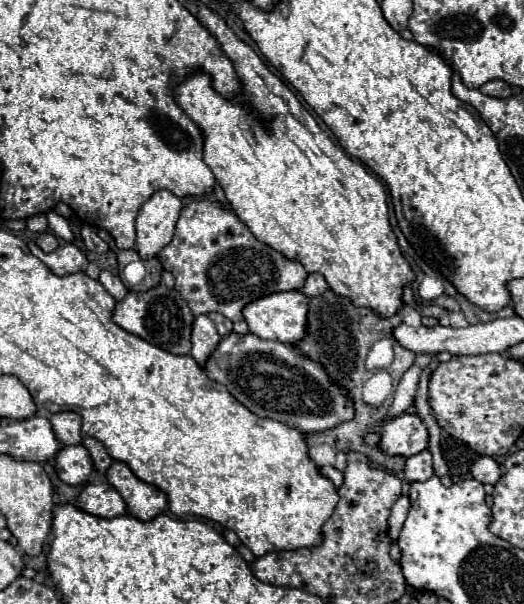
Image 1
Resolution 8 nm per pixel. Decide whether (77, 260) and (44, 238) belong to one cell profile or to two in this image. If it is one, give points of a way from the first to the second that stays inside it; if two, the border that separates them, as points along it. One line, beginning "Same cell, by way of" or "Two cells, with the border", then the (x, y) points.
Two cells, with the border (35, 243), (45, 253), (52, 253), (53, 251), (56, 251), (60, 246)

